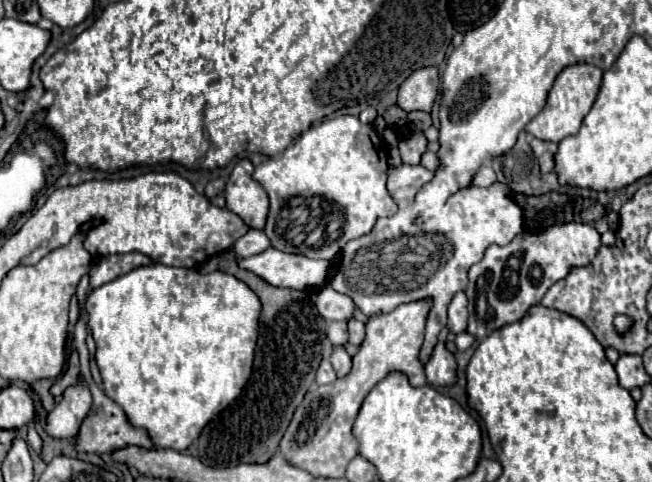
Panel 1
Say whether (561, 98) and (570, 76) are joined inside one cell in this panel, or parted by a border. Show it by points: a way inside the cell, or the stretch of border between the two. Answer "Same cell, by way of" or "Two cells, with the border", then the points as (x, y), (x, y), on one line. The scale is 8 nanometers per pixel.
Same cell, by way of (562, 79)

